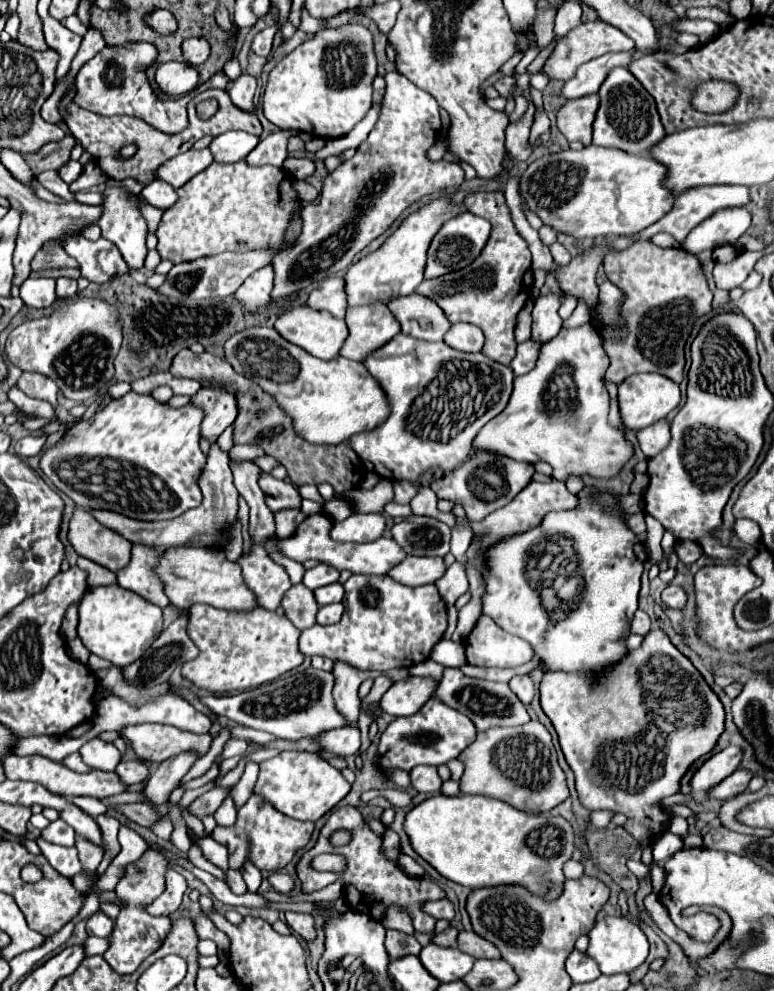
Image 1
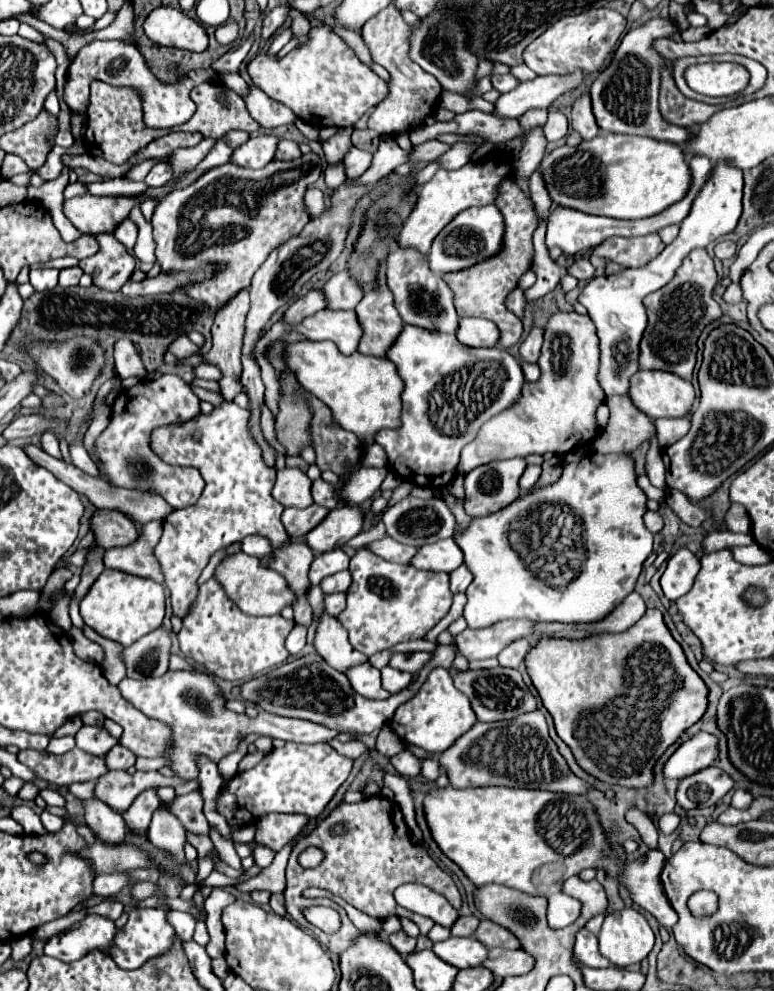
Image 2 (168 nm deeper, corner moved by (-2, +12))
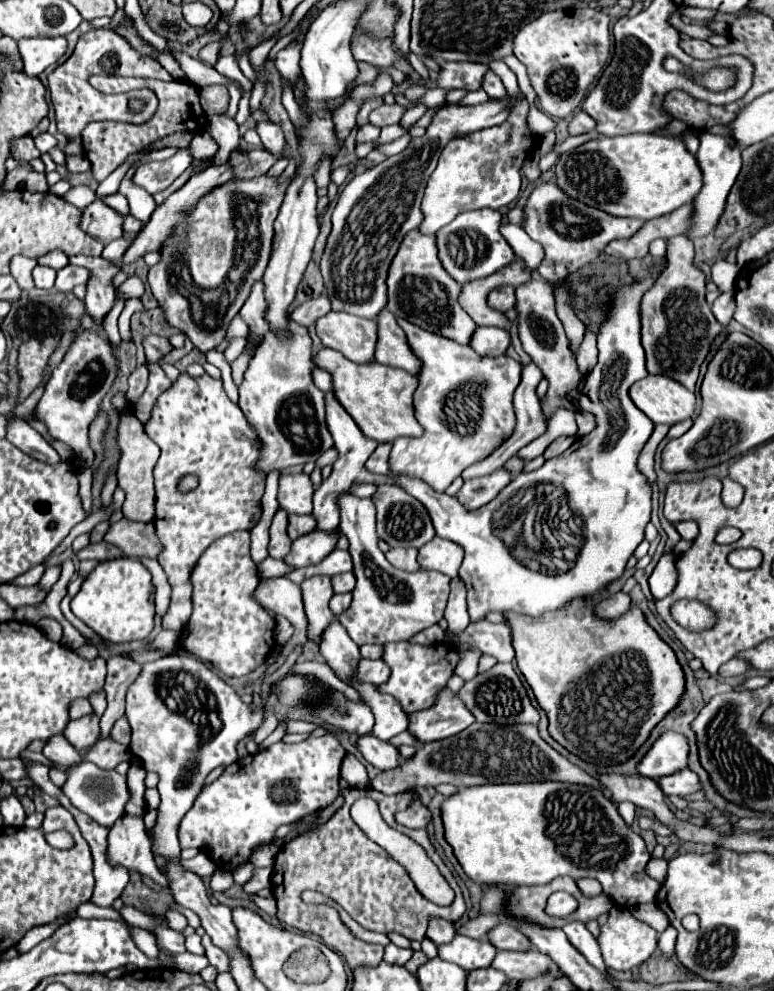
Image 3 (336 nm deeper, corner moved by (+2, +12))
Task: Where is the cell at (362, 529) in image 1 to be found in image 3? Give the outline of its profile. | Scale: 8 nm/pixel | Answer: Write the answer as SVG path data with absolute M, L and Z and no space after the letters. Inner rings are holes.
M315 529L309 535L303 535L303 537L293 541L289 559L285 563L293 565L293 567L315 565L315 563L325 559L335 549L337 539L339 539L339 535L335 531Z

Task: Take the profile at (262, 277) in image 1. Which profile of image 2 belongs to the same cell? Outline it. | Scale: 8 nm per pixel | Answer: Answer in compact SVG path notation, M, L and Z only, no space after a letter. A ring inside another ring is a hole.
M249 289L239 291L217 315L211 327L211 335L213 335L213 347L211 351L205 355L205 359L215 365L217 369L223 371L223 379L219 381L221 391L227 399L233 399L239 391L241 385L237 383L235 375L241 375L241 345L243 345L243 333L245 333L245 315L249 311Z

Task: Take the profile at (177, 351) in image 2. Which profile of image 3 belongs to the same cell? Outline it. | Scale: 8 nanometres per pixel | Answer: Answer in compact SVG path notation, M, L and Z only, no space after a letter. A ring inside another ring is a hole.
M149 335L149 337L145 337L143 347L145 347L147 365L159 363L159 361L173 349L173 345L169 343L169 339L167 339L167 337L159 337L159 335Z

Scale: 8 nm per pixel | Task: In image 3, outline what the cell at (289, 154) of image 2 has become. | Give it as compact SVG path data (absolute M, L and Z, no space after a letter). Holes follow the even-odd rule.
M255 147L249 151L233 151L229 163L233 163L235 177L253 179L257 175L267 173L277 163L277 157L263 147Z

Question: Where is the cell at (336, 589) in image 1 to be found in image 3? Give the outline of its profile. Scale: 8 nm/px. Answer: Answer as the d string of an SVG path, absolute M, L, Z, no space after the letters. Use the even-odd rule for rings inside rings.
M339 573L331 577L331 585L335 593L347 593L355 587L355 575L353 573Z

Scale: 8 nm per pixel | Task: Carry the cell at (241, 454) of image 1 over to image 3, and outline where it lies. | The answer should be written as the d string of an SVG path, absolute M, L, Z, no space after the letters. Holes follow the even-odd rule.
M331 311L329 315L317 319L315 331L325 347L337 349L349 361L365 363L373 361L377 323L371 319L355 317L343 311Z

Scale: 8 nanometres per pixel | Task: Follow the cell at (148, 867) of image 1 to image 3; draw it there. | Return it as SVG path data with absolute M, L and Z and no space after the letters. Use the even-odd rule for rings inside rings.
M173 955L171 961L175 963L177 969L187 971L187 973L199 973L201 969L205 969L209 965L205 955L201 955L201 957L195 957L195 955Z

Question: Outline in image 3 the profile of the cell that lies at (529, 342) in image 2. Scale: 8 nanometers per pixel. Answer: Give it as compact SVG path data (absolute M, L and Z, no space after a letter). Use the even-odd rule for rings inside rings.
M535 363L523 365L523 371L521 371L521 383L519 383L519 387L517 387L517 391L515 391L515 399L513 399L513 401L515 401L515 413L517 413L517 427L515 427L513 435L511 435L511 437L509 437L497 451L493 451L489 457L485 457L483 461L475 463L473 467L467 467L467 469L461 473L463 479L469 479L469 477L481 477L481 475L493 473L497 467L503 467L505 461L507 461L509 457L513 457L521 447L525 447L527 443L531 443L533 439L537 439L539 435L545 433L547 421L545 421L545 417L541 415L541 403L539 403L539 397L537 397L537 393L535 393L537 383L539 383L541 379L543 379L543 375L541 375L541 371L539 371L539 367L537 367Z

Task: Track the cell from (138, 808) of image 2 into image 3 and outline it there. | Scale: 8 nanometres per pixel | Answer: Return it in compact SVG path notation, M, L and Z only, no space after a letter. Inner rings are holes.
M123 815L109 831L109 861L115 865L125 865L141 875L151 877L157 885L167 887L165 877L155 865L151 853L151 841L143 815Z

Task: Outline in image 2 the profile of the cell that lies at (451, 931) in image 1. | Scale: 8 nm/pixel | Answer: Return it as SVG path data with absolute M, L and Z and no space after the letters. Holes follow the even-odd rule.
M459 917L457 923L451 927L451 935L455 937L473 937L475 929L479 927L479 917Z

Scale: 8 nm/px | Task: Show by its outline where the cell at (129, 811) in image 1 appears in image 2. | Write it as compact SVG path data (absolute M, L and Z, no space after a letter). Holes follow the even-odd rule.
M201 789L191 791L187 795L175 797L169 811L179 817L179 821L187 827L189 833L195 835L209 835L211 827L203 815L203 799L201 799Z

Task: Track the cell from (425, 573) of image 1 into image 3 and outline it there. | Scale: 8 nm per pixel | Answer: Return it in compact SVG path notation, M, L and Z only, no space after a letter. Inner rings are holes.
M435 537L419 549L417 559L423 569L431 569L431 571L439 571L449 577L455 577L463 561L463 551L455 543Z

